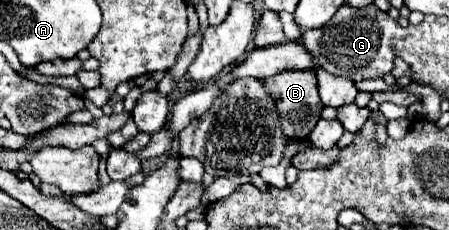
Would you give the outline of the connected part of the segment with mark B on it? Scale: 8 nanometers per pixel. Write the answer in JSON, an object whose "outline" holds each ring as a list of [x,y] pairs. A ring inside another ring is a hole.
{"outline":[[[286,70],[280,74],[274,74],[272,78],[262,80],[264,88],[274,96],[274,104],[280,116],[280,124],[284,130],[284,136],[288,142],[296,140],[306,140],[316,122],[320,120],[320,112],[324,104],[320,102],[318,96],[318,86],[316,86],[316,74],[314,70]]]}

